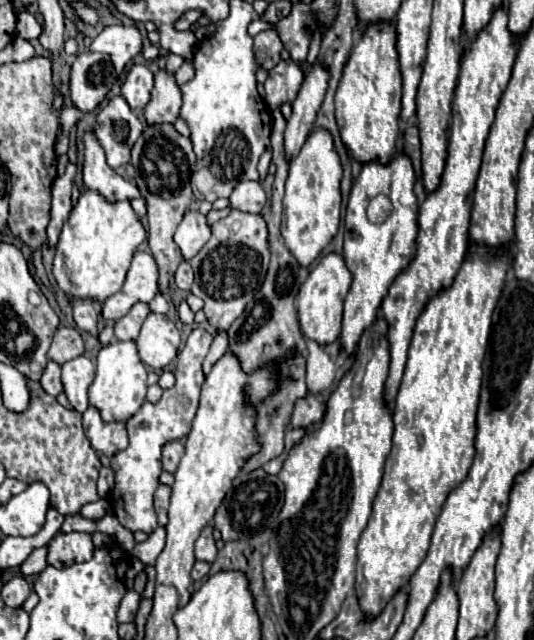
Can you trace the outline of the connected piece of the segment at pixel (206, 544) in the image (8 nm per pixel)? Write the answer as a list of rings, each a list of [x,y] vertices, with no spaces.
[[[208,525],[202,535],[198,537],[196,541],[196,559],[198,561],[206,561],[206,563],[212,563],[216,559],[216,545],[214,545],[214,537],[212,537],[212,527]]]

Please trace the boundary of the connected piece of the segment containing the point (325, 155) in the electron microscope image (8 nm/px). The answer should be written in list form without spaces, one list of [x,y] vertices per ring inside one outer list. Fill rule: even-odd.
[[[326,129],[312,131],[300,153],[290,161],[286,193],[282,201],[284,203],[282,237],[288,251],[298,259],[302,267],[308,267],[338,231],[340,179],[342,179],[342,167],[340,167],[340,157],[334,151],[332,135]]]

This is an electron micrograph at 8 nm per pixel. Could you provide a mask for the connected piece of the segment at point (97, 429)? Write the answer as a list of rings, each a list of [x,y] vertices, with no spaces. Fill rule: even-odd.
[[[88,407],[84,411],[84,431],[86,431],[88,441],[92,443],[92,449],[106,457],[116,455],[128,445],[126,425],[124,423],[104,423],[100,419],[98,409],[94,407]]]

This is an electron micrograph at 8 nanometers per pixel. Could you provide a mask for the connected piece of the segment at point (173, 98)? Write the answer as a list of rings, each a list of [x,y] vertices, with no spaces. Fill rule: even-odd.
[[[156,71],[152,99],[144,107],[146,123],[148,125],[174,123],[180,115],[180,107],[182,107],[182,97],[174,77],[168,75],[166,71]]]

